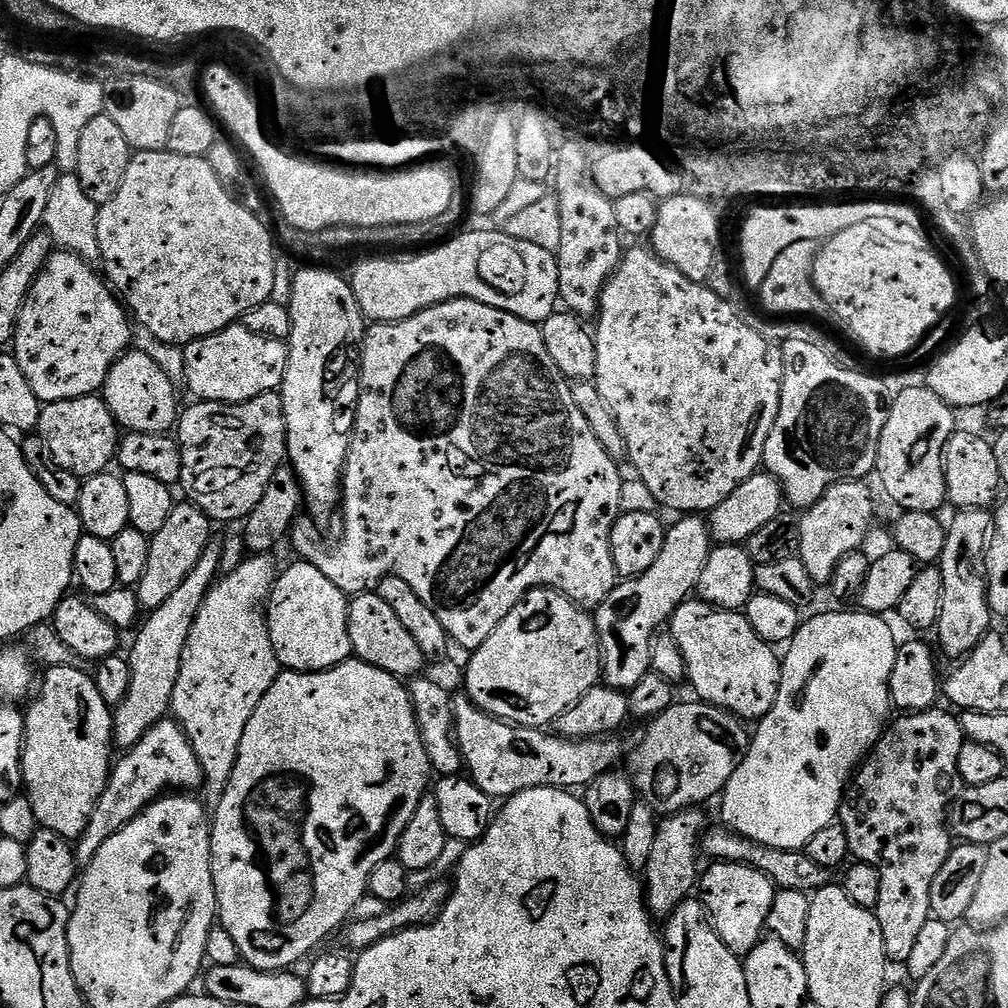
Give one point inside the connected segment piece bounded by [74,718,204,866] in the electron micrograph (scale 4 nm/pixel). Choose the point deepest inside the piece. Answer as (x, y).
(162, 761)

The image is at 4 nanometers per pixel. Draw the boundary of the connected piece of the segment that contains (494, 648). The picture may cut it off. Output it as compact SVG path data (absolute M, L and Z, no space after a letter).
M535 588L534 591L525 594L524 600L518 602L518 606L514 606L514 610L510 610L510 614L506 614L506 618L502 618L502 622L498 622L494 634L490 634L490 638L486 638L486 642L482 642L482 646L475 648L469 656L472 657L469 658L468 669L464 672L465 689L463 688L468 699L472 703L477 704L486 714L490 714L499 720L505 720L508 724L519 724L522 728L547 729L549 726L555 725L559 716L566 714L566 710L570 710L584 697L586 690L596 687L602 680L600 643L596 633L595 619L585 609L581 608L580 605L575 604L570 598L566 598L563 594L554 591L552 588Z

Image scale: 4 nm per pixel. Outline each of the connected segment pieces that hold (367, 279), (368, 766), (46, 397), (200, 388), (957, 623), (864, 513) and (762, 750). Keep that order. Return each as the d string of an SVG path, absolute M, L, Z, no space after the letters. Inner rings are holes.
M504 230L496 231L499 232L468 232L465 236L453 235L439 246L432 246L419 254L409 255L412 256L409 260L361 259L359 261L361 264L353 270L352 276L350 275L352 293L356 296L361 312L369 321L387 322L405 320L436 304L445 304L447 300L477 300L486 306L506 310L531 324L537 326L543 324L546 318L550 318L553 312L557 311L560 300L555 255L539 246L534 246L531 242L510 237Z
M350 658L345 664L339 664L325 672L281 671L274 686L266 690L266 698L258 702L258 710L254 710L250 722L246 722L246 730L238 746L238 758L234 762L234 774L230 774L226 794L222 794L222 802L210 820L212 877L218 920L230 934L230 938L234 938L234 946L238 946L241 961L249 968L267 972L291 969L303 956L311 957L320 948L319 944L339 924L347 925L358 902L363 900L368 892L368 879L374 866L378 866L378 862L393 859L410 818L414 818L414 810L418 810L418 802L429 791L433 776L432 763L420 737L416 711L412 709L412 699L408 697L407 687L397 677L355 658Z
M63 250L53 251L48 261L44 264L44 269L38 274L38 278L30 286L28 297L26 298L22 310L18 314L18 322L16 323L16 334L14 337L14 355L18 366L22 366L22 374L26 374L26 382L30 382L30 390L34 390L34 394L44 403L53 404L54 402L62 402L70 398L82 398L83 396L97 395L103 389L106 378L110 374L110 370L114 366L114 362L119 356L123 356L129 351L130 345L134 340L134 324L130 319L130 313L123 303L118 299L117 293L106 283L105 277L99 271L96 272L91 263L83 260L78 254L73 252L65 252Z
M237 322L184 348L183 383L188 384L197 401L241 404L277 391L284 383L287 365L288 346L285 341L254 334L246 330L243 323Z
M987 508L960 510L955 515L952 524L950 520L947 525L946 546L942 546L938 561L942 574L942 614L938 614L934 635L940 639L941 650L952 662L959 662L993 631L994 617L988 605L988 582L984 579L982 565L994 516Z
M843 480L830 490L814 506L803 509L799 517L800 551L802 566L810 573L810 578L817 586L829 583L838 570L838 562L846 554L859 552L865 547L864 535L872 528L872 519L876 516L876 500L867 488L864 480Z
M863 610L856 612L824 612L821 616L812 616L803 621L800 629L794 634L794 638L788 641L786 651L783 653L780 666L780 685L778 686L778 698L774 698L774 706L755 725L750 736L748 752L744 761L734 770L730 782L725 786L720 804L720 816L723 827L733 828L739 836L750 838L759 844L765 844L778 850L794 850L795 848L807 849L810 838L818 834L818 830L826 830L840 815L840 803L844 800L844 791L862 761L871 752L884 729L889 723L888 711L893 711L894 705L890 698L890 670L894 670L894 658L898 647L898 639L892 633L889 622L883 616L873 616L872 613Z

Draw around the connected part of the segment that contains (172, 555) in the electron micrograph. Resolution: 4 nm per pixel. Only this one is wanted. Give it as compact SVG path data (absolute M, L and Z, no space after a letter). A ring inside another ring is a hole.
M191 502L173 503L170 510L170 518L162 525L158 534L151 536L152 545L150 554L146 558L146 570L142 574L139 584L135 585L134 591L140 599L141 609L151 610L162 606L178 586L182 586L186 574L198 566L198 558L202 558L202 550L206 550L209 540L213 539L213 521L209 520L207 514Z

